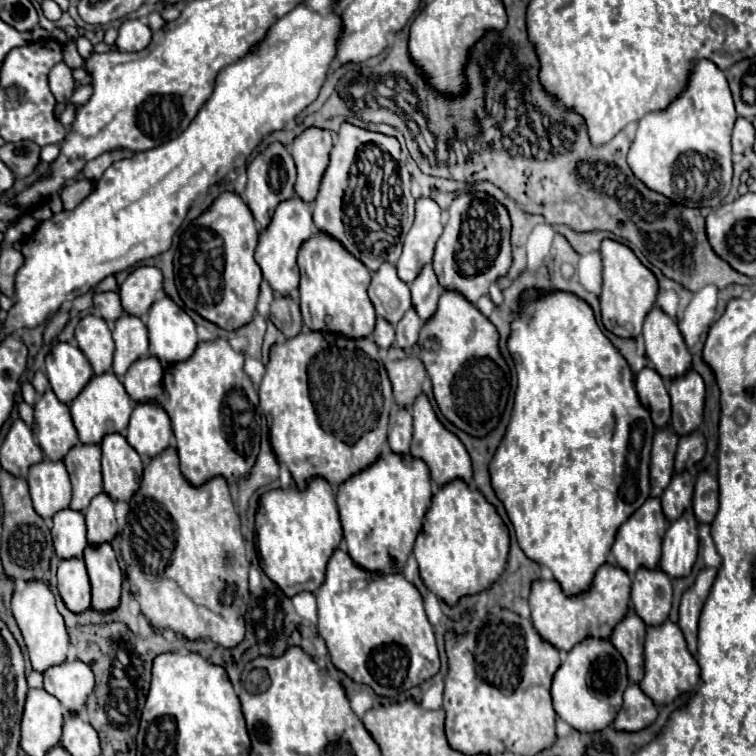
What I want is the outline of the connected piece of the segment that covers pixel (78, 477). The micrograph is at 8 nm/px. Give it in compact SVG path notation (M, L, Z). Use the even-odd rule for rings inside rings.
M78 443L64 457L72 481L72 511L86 511L90 501L102 493L102 469L100 469L100 447Z

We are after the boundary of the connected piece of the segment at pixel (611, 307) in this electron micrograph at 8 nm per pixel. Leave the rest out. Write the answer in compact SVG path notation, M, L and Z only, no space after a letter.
M604 239L602 241L602 269L604 269L604 285L600 295L600 311L602 311L602 323L608 331L622 339L636 339L642 331L644 317L650 313L650 309L656 303L658 297L658 281L648 271L638 257L622 243Z

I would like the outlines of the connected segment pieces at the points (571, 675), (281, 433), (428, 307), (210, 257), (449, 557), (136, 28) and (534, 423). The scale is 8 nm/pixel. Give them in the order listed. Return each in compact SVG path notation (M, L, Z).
M586 639L566 653L564 663L552 681L552 701L558 717L580 733L594 733L606 729L616 719L624 689L628 687L626 663L614 645L606 639Z
M302 331L300 335L296 335L292 339L286 339L286 343L276 343L270 349L270 363L266 365L266 375L262 379L258 395L260 395L260 407L262 407L262 411L272 415L272 423L274 423L274 433L272 433L272 427L270 427L272 449L274 449L276 457L278 457L278 461L288 467L288 471L292 475L292 481L294 481L296 489L300 489L300 491L304 491L314 477L322 477L332 487L340 487L350 477L354 477L362 469L366 469L372 463L376 463L378 457L380 457L380 453L382 453L382 447L388 441L388 415L390 415L390 407L392 407L394 399L392 399L392 389L390 389L390 381L388 381L386 369L384 369L384 365L380 361L380 353L378 353L376 345L372 345L372 341L368 341L368 339L348 341L348 339L342 339L342 337L332 337L332 333L310 333L310 331L304 333Z
M426 265L420 271L416 281L410 285L410 291L412 291L412 307L416 309L418 317L424 323L430 321L436 313L436 305L438 305L438 299L440 299L440 293L442 293L430 265Z
M222 193L202 217L188 225L174 253L176 287L186 309L226 331L236 331L252 321L262 283L260 267L254 261L258 235L248 205L236 193Z
M452 481L446 487L438 489L432 497L432 505L426 513L426 523L422 533L414 543L414 557L420 567L420 577L428 591L432 591L438 599L448 605L456 605L466 595L476 595L490 589L502 575L510 551L508 529L498 517L496 509L484 499L484 495L476 489L470 489L464 481Z
M128 19L120 29L118 29L118 39L116 45L120 51L142 51L150 45L152 41L152 31L146 23L140 19Z
M532 293L522 295L522 303L518 313L514 313L514 323L512 323L512 335L508 339L508 349L514 357L516 371L518 371L518 389L516 389L516 401L514 401L514 411L512 419L508 425L508 431L490 463L490 483L496 493L496 497L502 501L514 531L518 545L526 553L528 559L546 565L552 569L554 579L560 583L562 593L566 597L576 597L584 591L590 589L596 571L608 561L610 549L616 539L616 531L624 521L628 521L636 509L644 505L644 501L650 495L650 477L648 477L648 465L650 465L650 447L652 447L652 437L656 433L656 427L652 425L650 413L640 405L640 399L636 395L636 385L634 377L630 373L628 363L624 357L612 347L612 343L604 337L600 331L594 313L588 303L578 299L572 293L552 293L548 297L542 297L538 301L532 301Z

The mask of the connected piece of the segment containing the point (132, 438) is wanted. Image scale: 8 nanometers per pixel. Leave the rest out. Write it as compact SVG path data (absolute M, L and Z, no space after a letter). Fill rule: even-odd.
M136 405L126 429L126 439L144 459L154 459L168 449L172 441L172 423L162 405Z

